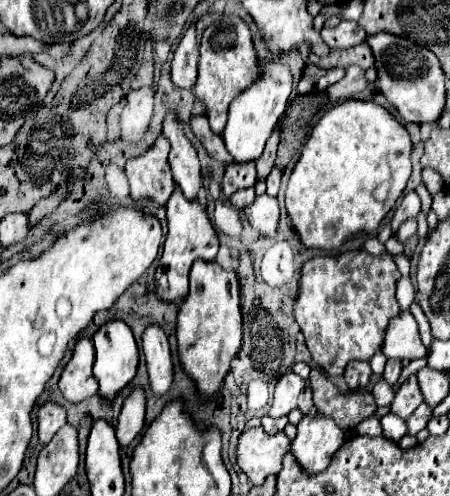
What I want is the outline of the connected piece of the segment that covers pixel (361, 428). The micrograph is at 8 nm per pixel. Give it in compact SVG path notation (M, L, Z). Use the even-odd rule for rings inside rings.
M368 417L368 419L364 419L364 421L356 427L356 433L358 433L358 435L368 435L368 437L378 437L378 435L382 435L380 419L378 419L378 417Z

